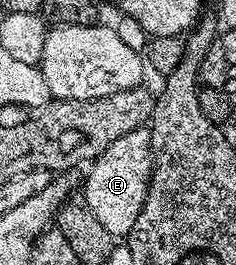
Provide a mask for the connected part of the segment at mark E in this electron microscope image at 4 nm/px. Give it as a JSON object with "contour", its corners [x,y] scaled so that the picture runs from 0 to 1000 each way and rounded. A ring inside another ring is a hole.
{"contour":[[[631,479],[559,491],[559,506],[525,506],[525,521],[492,521],[458,566],[441,566],[415,585],[411,604],[377,623],[381,653],[364,664],[364,743],[356,766],[390,808],[407,808],[407,838],[458,868],[492,898],[547,894],[559,853],[593,808],[593,792],[619,758],[627,702],[636,698],[636,649],[653,638],[653,570],[644,566],[644,521]]]}

